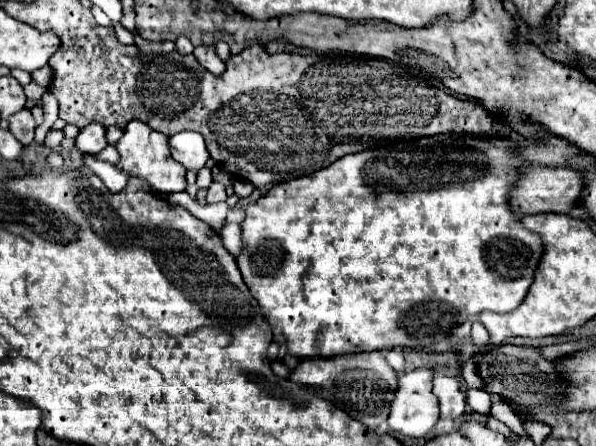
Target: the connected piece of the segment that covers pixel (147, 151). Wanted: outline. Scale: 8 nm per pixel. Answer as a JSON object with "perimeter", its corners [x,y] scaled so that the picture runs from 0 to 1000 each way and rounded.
{"perimeter":[[[220,269],[203,305],[203,314],[196,318],[196,341],[203,350],[200,359],[200,377],[210,386],[220,386],[223,395],[240,399],[257,426],[270,430],[270,435],[290,435],[290,430],[307,430],[310,426],[310,386],[307,368],[294,363],[287,354],[287,336],[284,336],[284,309],[267,300],[263,291],[253,291],[247,278],[240,278],[237,269]]]}

